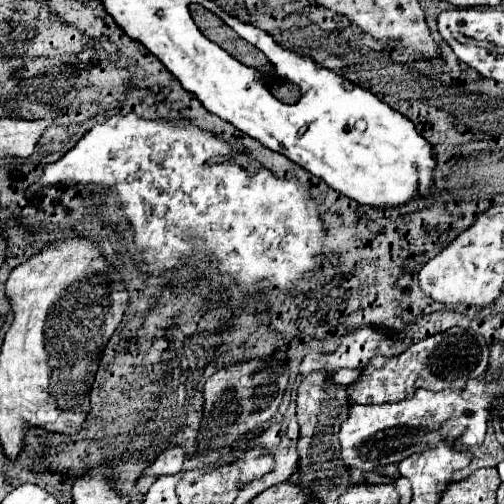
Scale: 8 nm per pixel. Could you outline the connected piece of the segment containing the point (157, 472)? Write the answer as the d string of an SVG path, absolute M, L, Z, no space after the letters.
M171 448L171 450L165 450L153 464L149 464L141 476L175 476L177 472L181 472L183 468L183 462L185 462L185 452L183 448Z

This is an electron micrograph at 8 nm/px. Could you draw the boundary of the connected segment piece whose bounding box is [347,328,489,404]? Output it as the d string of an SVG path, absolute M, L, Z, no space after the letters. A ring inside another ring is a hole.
M449 328L447 332L419 340L399 356L373 356L363 368L359 380L347 388L347 394L357 404L399 402L399 398L409 398L409 394L413 394L413 390L417 388L427 388L435 392L445 388L461 388L467 380L477 378L477 374L485 372L487 366L489 346L483 336L461 328Z

